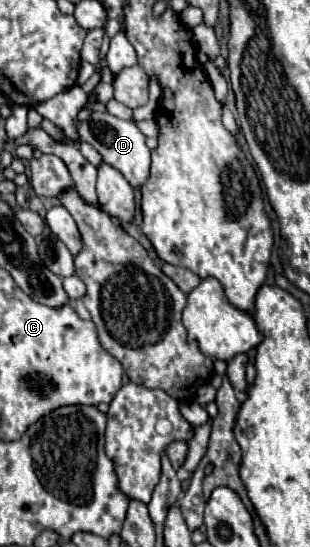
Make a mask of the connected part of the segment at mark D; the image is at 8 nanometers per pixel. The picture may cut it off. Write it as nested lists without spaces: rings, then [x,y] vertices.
[[[107,111],[91,113],[91,117],[79,125],[77,135],[79,135],[79,143],[93,145],[101,153],[103,161],[119,169],[133,187],[141,187],[141,183],[145,183],[145,179],[149,177],[149,165],[151,165],[149,149],[145,145],[145,135],[135,127],[135,123],[123,121]]]

